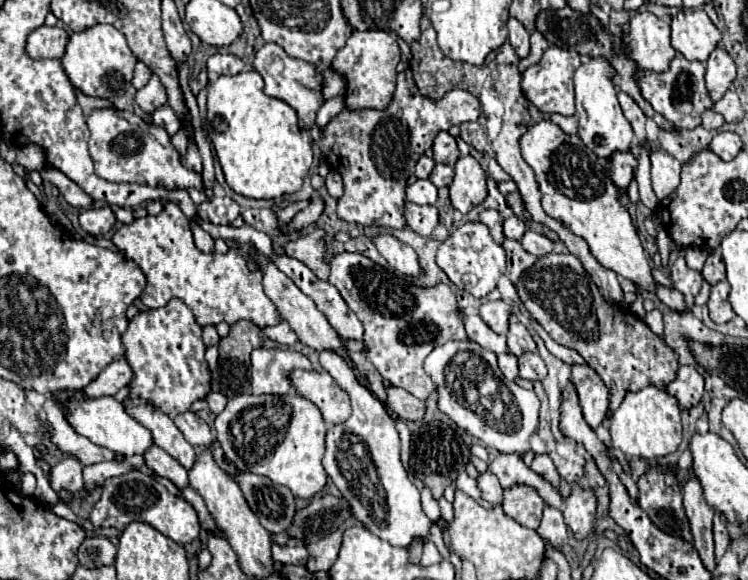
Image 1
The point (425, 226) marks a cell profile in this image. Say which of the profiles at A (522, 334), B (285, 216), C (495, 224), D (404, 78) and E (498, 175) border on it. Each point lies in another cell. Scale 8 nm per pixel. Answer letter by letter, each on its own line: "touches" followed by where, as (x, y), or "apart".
A: apart
B: apart
C: apart
D: touches (404, 215)
E: apart

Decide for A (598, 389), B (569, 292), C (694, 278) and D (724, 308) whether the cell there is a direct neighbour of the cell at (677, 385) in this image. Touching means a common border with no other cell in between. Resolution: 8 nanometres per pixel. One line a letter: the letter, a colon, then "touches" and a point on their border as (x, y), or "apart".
A: apart
B: touches (674, 378)
C: apart
D: apart

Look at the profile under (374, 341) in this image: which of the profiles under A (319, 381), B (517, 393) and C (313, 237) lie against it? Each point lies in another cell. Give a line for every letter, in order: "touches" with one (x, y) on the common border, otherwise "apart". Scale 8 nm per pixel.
A: apart
B: touches (430, 352)
C: touches (329, 271)

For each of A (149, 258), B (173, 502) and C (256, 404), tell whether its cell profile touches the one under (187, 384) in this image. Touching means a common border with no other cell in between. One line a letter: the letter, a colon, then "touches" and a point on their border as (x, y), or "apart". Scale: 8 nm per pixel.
A: touches (185, 304)
B: apart
C: apart

